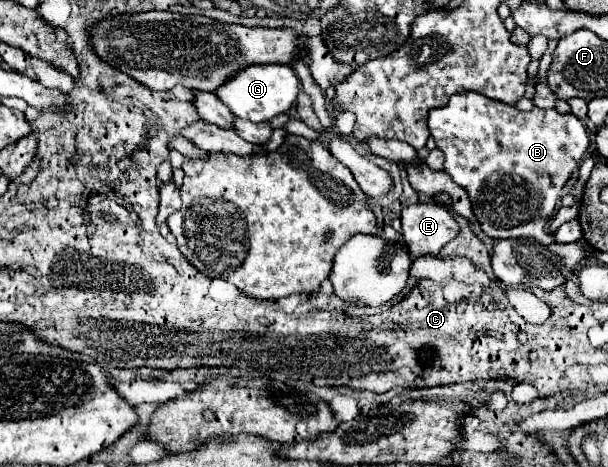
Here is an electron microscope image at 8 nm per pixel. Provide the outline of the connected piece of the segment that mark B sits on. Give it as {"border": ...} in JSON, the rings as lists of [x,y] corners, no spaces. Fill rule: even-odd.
{"border":[[[478,92],[456,94],[442,108],[432,108],[428,116],[430,134],[436,140],[436,146],[444,152],[444,172],[452,176],[452,180],[462,186],[472,202],[472,212],[480,222],[480,228],[486,236],[500,238],[546,238],[546,224],[554,214],[556,202],[560,198],[562,186],[572,176],[574,168],[582,160],[582,154],[590,146],[590,134],[584,124],[574,114],[558,114],[556,110],[532,108],[530,112],[522,112],[516,106],[498,104],[498,100],[490,100]],[[504,178],[514,182],[512,188],[504,186]]]}

